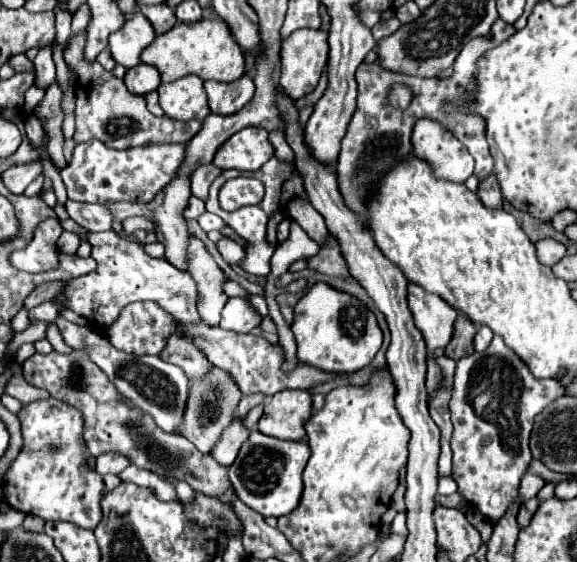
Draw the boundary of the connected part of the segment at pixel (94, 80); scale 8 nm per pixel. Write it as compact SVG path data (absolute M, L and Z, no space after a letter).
M80 31L70 39L64 49L64 59L68 67L76 73L76 143L86 143L90 139L98 139L108 147L138 147L150 141L190 141L202 127L200 121L176 121L170 117L154 117L146 109L146 101L142 95L132 95L126 91L122 79L116 79L110 71L106 71L96 61L84 59L86 31Z

